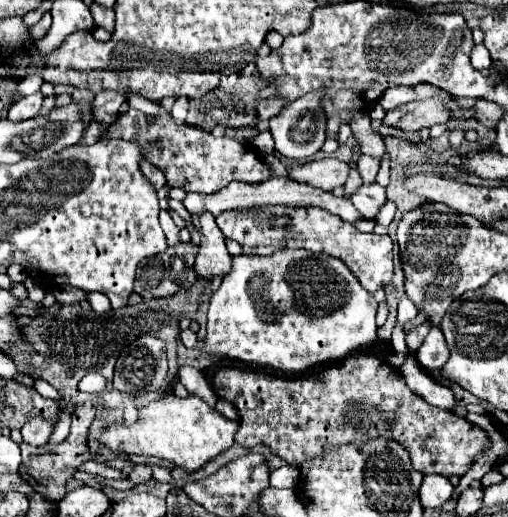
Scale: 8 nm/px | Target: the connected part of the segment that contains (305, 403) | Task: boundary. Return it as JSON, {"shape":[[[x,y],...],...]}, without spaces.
{"shape":[[[354,353],[354,355],[348,355],[348,357],[344,359],[344,363],[336,363],[336,365],[324,367],[322,371],[312,373],[312,375],[296,375],[296,377],[288,377],[288,375],[280,375],[280,373],[270,373],[270,371],[260,371],[260,369],[222,367],[222,369],[216,371],[212,385],[214,385],[216,395],[228,399],[228,401],[238,409],[238,415],[240,415],[240,429],[238,429],[238,433],[236,433],[236,443],[240,443],[242,447],[268,445],[268,447],[272,449],[274,455],[278,455],[280,459],[284,459],[286,463],[292,463],[292,465],[296,465],[296,467],[298,467],[298,463],[302,463],[302,459],[310,459],[310,457],[314,457],[314,455],[322,455],[322,447],[324,447],[328,441],[332,441],[332,443],[350,443],[350,441],[356,441],[356,443],[358,443],[358,441],[368,441],[368,439],[372,439],[372,437],[376,437],[376,435],[390,435],[390,437],[398,439],[398,441],[410,451],[412,467],[414,467],[416,471],[420,471],[420,473],[424,473],[424,475],[426,475],[426,473],[440,473],[440,475],[452,477],[452,475],[464,475],[464,473],[470,469],[474,457],[476,457],[482,449],[486,449],[486,447],[490,445],[486,433],[484,433],[480,427],[468,423],[464,417],[456,415],[454,411],[438,409],[438,407],[432,407],[430,403],[426,403],[420,395],[416,395],[416,393],[406,385],[404,377],[400,375],[398,369],[394,369],[394,367],[388,365],[388,363],[384,363],[382,359],[378,359],[378,357],[372,355],[372,353]]]}

